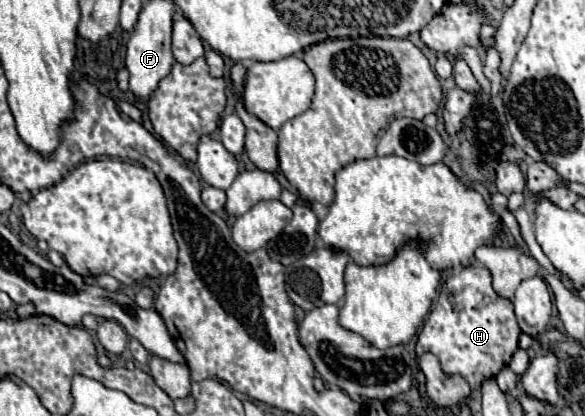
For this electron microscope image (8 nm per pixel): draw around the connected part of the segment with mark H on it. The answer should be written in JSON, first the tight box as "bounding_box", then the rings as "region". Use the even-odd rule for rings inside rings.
{"bounding_box":[415,265,521,389],"region":[[[471,265],[455,273],[461,275],[451,279],[449,291],[443,289],[429,311],[415,343],[415,355],[419,359],[423,353],[433,353],[445,375],[461,375],[471,389],[481,389],[487,379],[495,377],[509,365],[517,351],[517,337],[521,329],[513,313],[513,303],[493,293],[489,271],[483,265]]]}

